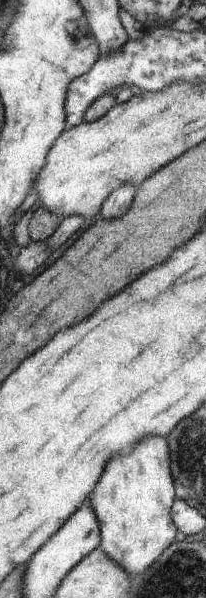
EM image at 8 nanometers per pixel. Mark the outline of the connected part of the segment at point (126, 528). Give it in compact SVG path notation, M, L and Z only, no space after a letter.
M144 437L130 453L108 459L88 499L97 517L100 551L112 559L128 579L150 567L174 541L177 532L170 519L170 509L176 498L164 437Z

